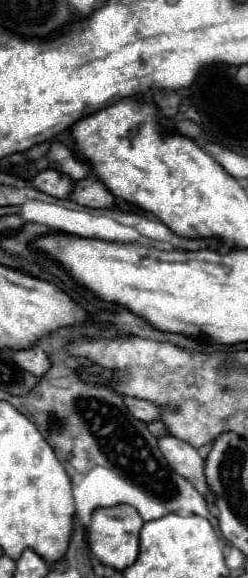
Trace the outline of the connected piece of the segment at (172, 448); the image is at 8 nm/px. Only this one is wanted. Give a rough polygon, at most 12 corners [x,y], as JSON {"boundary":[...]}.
{"boundary":[[167,434],[159,450],[177,474],[213,502],[197,448]]}

